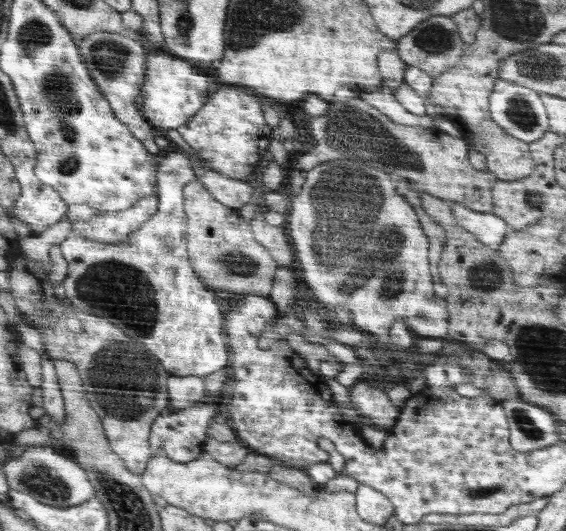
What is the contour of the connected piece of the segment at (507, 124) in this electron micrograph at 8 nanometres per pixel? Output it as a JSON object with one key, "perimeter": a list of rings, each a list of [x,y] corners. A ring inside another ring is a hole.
{"perimeter":[[[499,78],[490,95],[490,115],[499,126],[513,137],[526,143],[534,143],[550,129],[550,120],[541,94],[521,84]]]}

